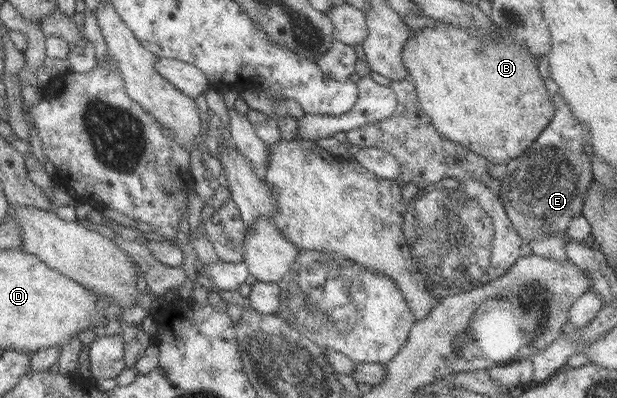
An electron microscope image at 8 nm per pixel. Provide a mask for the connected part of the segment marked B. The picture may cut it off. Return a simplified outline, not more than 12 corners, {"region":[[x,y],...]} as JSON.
{"region":[[444,22],[402,50],[442,137],[492,166],[550,124],[514,34]]}

